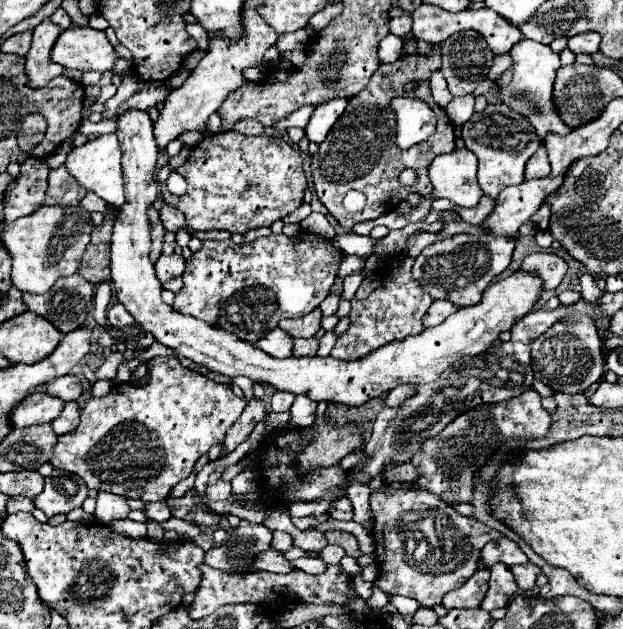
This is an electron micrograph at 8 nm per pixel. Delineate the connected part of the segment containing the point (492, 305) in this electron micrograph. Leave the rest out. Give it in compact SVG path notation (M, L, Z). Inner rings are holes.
M129 110L125 112L121 118L117 118L117 138L123 150L123 174L125 174L125 196L127 202L121 208L119 216L115 218L115 226L113 226L113 240L111 240L111 280L115 286L115 296L117 300L127 308L127 312L139 320L139 324L143 326L143 330L153 332L155 340L161 342L167 348L173 348L177 352L177 356L185 356L189 360L193 360L195 364L207 366L213 372L225 374L225 376L247 376L253 382L259 384L271 384L277 390L287 390L293 394L303 394L309 396L315 402L327 400L327 402L337 402L337 404L345 404L345 406L361 406L377 396L387 394L389 390L393 390L399 384L429 384L433 380L439 378L439 374L443 374L453 362L465 358L465 356L477 356L481 352L485 352L487 348L493 346L493 342L499 338L501 332L511 330L515 322L519 322L523 316L527 316L531 312L531 308L537 304L539 296L541 296L541 278L535 274L527 274L527 272L515 272L509 278L503 278L495 284L491 284L485 292L483 292L483 300L477 306L467 306L467 308L459 308L459 312L455 312L453 316L449 316L445 322L441 322L435 328L427 328L417 336L407 336L405 340L399 342L391 342L385 344L383 348L371 352L369 356L355 360L355 362L345 362L345 360L337 360L333 356L327 358L271 358L265 356L265 352L259 352L257 348L253 348L251 344L243 342L243 340L235 340L235 336L231 336L231 332L223 332L221 328L211 328L209 324L203 324L203 320L195 320L193 316L183 316L179 312L175 312L171 306L167 306L161 300L161 282L155 276L155 268L153 262L149 260L149 250L151 250L151 228L149 228L149 218L147 218L147 210L149 206L159 198L159 190L157 190L157 180L155 176L155 164L157 164L157 144L155 144L155 136L153 136L153 122L149 120L147 112L141 110Z

